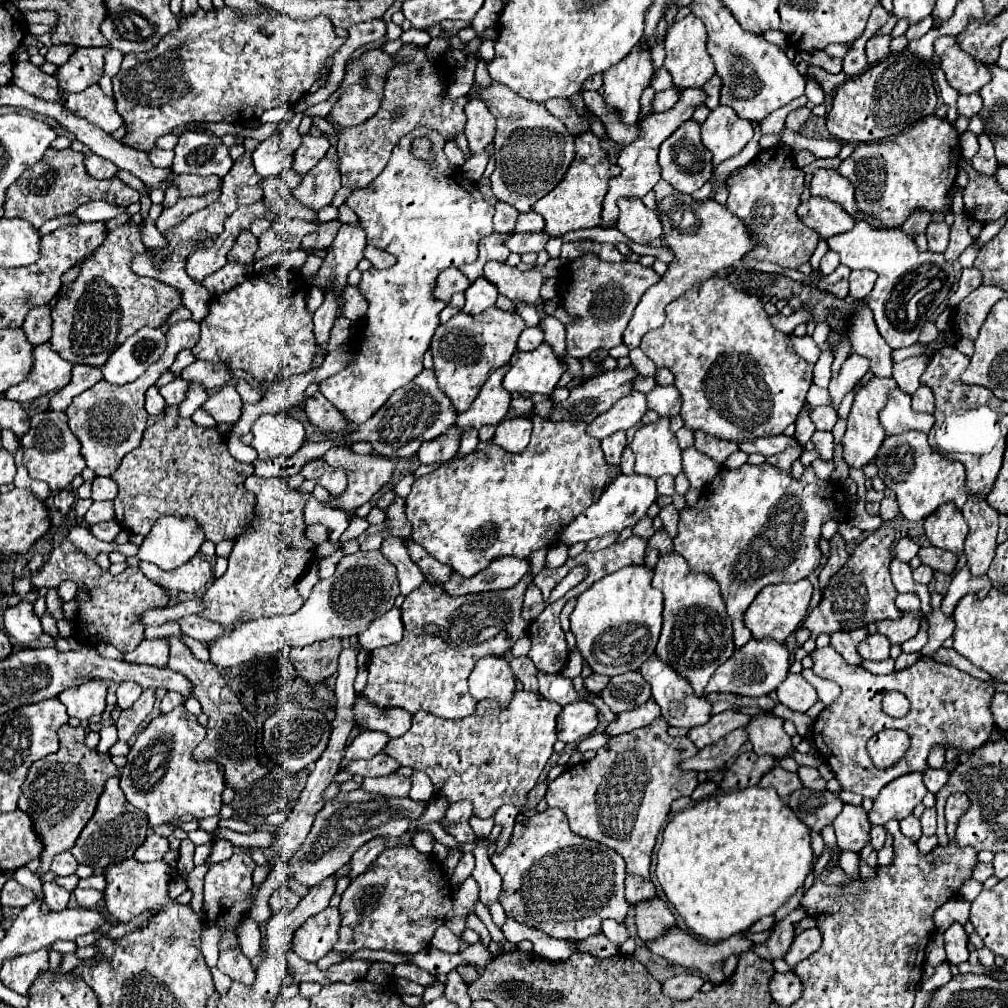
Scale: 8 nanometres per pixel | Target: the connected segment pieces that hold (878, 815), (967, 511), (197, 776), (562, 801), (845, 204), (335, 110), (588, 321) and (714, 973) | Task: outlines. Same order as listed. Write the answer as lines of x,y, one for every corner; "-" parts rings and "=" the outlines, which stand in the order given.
912,772
900,776
898,780
892,780
886,788
882,788
878,798
874,800
870,822
886,824
892,818
904,820
922,802
926,792
928,790
922,782
922,772
=
966,500
962,514
970,526
966,538
966,560
974,578
984,576
990,568
998,536
998,512
986,500
=
184,704
176,706
172,712
168,714
160,714
156,716
136,738
134,746
130,748
128,756
126,756
126,766
120,774
120,788
124,790
126,798
130,804
134,804
136,808
140,808
142,812
148,814
148,822
150,826
158,826
164,824
166,820
174,818
174,816
184,816
184,814
192,814
196,820
208,818
208,816
216,816
220,812
222,806
222,790
224,790
224,770
220,768
220,764
216,760
194,760
192,754
196,750
196,746
206,738
206,728
200,726
196,722
196,716
190,714
186,710
=
660,718
658,722
654,722
646,728
638,728
634,732
614,736
608,746
604,746
596,752
596,756
592,760
580,762
580,764
568,768
566,772
562,772
548,786
548,792
544,796
550,808
560,808
568,816
570,830
574,834
596,840
596,842
616,850
626,860
626,872
630,876
642,876
644,880
650,878
650,872
648,872
650,856
652,856
652,850
656,844
656,836
668,818
670,804
676,798
690,796
694,792
694,788
698,786
696,772
682,772
678,768
680,760
694,756
698,752
698,748
694,748
694,744
686,736
684,738
668,736
666,728
668,728
666,720
=
820,168
812,174
812,182
810,182
810,192
812,196
826,196
838,204
842,204
842,208
846,208
846,212
850,212
856,220
870,220
868,216
862,216
854,204
854,188
850,184
850,180
846,180
844,176
840,176
836,170
830,168
=
370,48
360,58
348,62
344,80
338,86
338,90
340,90
338,100
334,102
334,106
328,114
332,118
332,122
336,122
340,126
354,126
354,124
360,124
360,122
368,120
370,116
374,116
382,104
386,76
394,68
394,64
396,64
394,56
386,54
382,48
=
588,252
580,258
562,266
560,272
560,288
558,296
570,316
578,316
580,320
566,324
566,344
568,354
572,358
588,358
596,350
612,350
622,344
622,332
642,298
642,294
660,280
660,276
652,268
644,268
638,262
610,264
602,262
596,254
=
674,928
674,930
670,930
666,936
662,936
662,938
658,938
658,940
652,940
652,942
646,942
646,944
648,944
648,948
650,948
654,954
658,954
658,956
670,960
673,964
681,965
690,970
700,970
702,974
708,974
710,982
712,982
714,986
722,984
722,981
726,979
722,971
722,964
724,964
724,960
726,960
728,956
734,956
734,954
740,956
742,952
752,950
752,942
750,942
746,936
732,936
730,940
724,940
724,942
720,942
720,944
702,944
698,938
690,936
688,932
684,932
684,930
680,930
680,928

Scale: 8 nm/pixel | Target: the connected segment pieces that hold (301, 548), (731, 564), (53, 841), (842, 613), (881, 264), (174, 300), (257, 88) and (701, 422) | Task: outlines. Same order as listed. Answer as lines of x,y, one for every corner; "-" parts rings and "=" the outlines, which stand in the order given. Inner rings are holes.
248,476
244,488
256,498
254,520
236,538
228,556
226,574
216,578
202,594
204,610
198,612
200,618
216,622
224,628
262,616
296,612
302,606
296,582
316,554
316,546
304,536
304,506
310,500
310,494
288,488
284,478
=
764,462
758,466
744,464
734,470
722,468
712,484
704,488
696,506
680,512
674,550
686,558
694,574
702,572
718,582
726,614
732,620
736,648
752,638
744,626
744,612
756,594
768,584
798,582
816,570
822,558
818,548
820,526
830,518
846,520
846,506
848,500
842,488
818,480
810,466
798,482
788,472
-
766,522
768,534
762,534
=
64,724
58,730
58,740
58,752
52,752
42,760
32,762
18,800
18,808
28,814
34,832
40,836
44,846
40,854
40,868
34,872
34,876
38,878
50,872
50,864
56,854
66,852
76,844
82,828
96,810
96,802
104,790
106,780
118,772
110,756
100,756
96,750
86,748
82,726
72,728
=
892,528
874,530
864,542
860,542
848,562
830,578
828,586
822,590
820,604
806,616
804,628
810,632
810,638
816,640
820,634
834,632
850,632
858,628
866,628
872,622
894,620
900,618
902,612
896,608
896,588
890,576
890,544
894,542
=
858,222
854,230
836,234
828,240
830,250
840,254
840,262
848,268
868,268
878,274
875,286
867,297
876,326
882,338
892,348
906,348
918,342
918,332
924,322
944,302
954,284
952,264
942,254
918,252
914,240
898,230
876,230
868,222
-
918,284
918,288
914,288
=
124,224
116,230
110,230
106,240
88,258
84,258
78,264
80,274
76,276
76,280
72,284
68,284
60,290
58,302
52,308
52,320
54,320
52,328
54,328
54,332
52,332
50,344
64,360
68,360
72,364
88,364
88,366
102,368
106,364
106,360
110,358
110,354
128,336
132,336
136,330
140,330
144,326
160,328
174,308
184,306
182,292
178,288
172,288
172,286
164,284
160,280
154,280
154,278
144,278
144,276
134,274
132,260
140,254
146,254
146,252
148,252
148,248
140,240
138,226
=
198,8
194,16
180,20
180,28
164,36
150,52
126,54
120,72
112,78
116,110
124,118
128,134
124,144
150,152
154,142
170,134
176,126
188,122
232,122
242,124
250,118
260,118
264,110
288,106
298,102
318,80
324,62
336,54
342,40
336,40
334,26
326,16
306,22
294,20
286,14
280,16
238,16
232,8
204,12
=
724,278
708,280
670,302
666,306
664,324
650,330
642,338
640,348
656,366
670,368
676,376
674,386
682,392
680,416
684,426
736,444
782,434
788,424
796,422
812,384
812,366
796,356
790,350
786,336
770,324
760,298
734,290

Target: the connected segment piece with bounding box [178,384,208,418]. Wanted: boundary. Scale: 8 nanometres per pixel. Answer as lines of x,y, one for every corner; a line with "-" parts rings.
192,384
190,390
188,390
188,394
186,394
186,400
178,406
180,416
190,418
202,406
202,402
206,402
206,396
208,394
206,394
206,390
200,388
200,384

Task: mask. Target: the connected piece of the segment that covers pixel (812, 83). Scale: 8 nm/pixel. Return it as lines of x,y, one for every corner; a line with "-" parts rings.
806,80
806,96
812,104
822,104
824,102
824,92
818,86
816,80

